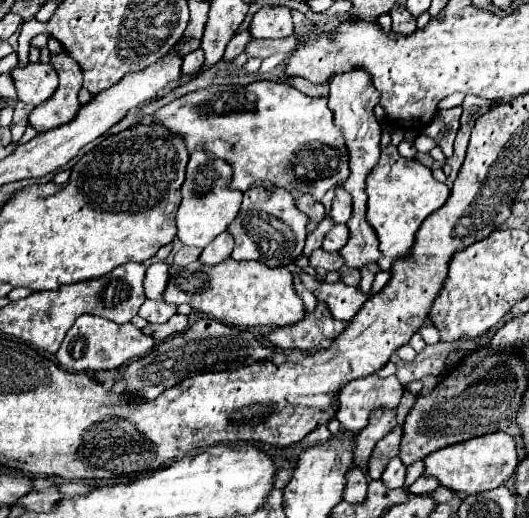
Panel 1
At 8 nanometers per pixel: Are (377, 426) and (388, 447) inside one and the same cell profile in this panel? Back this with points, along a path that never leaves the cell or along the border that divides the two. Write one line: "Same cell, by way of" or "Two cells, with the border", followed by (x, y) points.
Two cells, with the border (365, 468), (376, 443), (388, 435), (388, 433), (391, 433), (392, 429), (395, 429), (399, 422)

